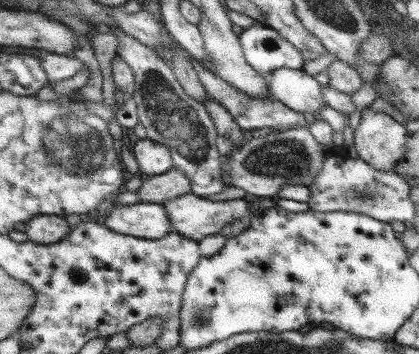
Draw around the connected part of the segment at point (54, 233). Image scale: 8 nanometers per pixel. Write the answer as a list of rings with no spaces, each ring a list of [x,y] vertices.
[[[39,215],[28,222],[26,233],[29,241],[48,245],[67,238],[73,228],[63,216]]]

